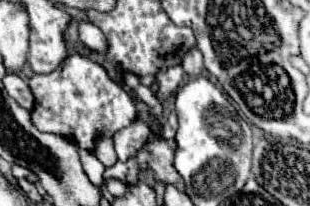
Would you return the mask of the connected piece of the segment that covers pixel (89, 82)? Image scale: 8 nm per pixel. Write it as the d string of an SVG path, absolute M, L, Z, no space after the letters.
M72 52L54 72L34 74L30 90L34 94L34 126L42 132L66 136L90 152L94 150L94 136L98 136L98 128L106 128L106 134L114 134L130 126L138 116L132 98L110 78L106 68L78 52Z

